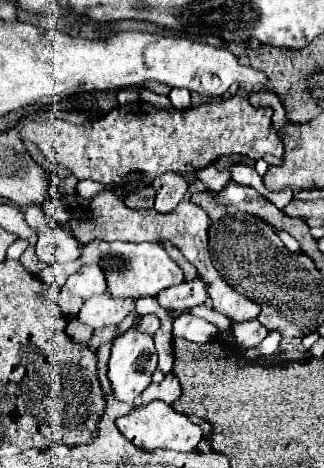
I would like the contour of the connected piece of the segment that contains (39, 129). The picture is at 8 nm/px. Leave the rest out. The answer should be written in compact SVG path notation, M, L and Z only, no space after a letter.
M239 88L229 100L209 102L199 108L161 112L145 102L135 102L111 110L93 124L71 126L63 120L19 122L23 140L31 140L43 156L67 168L77 180L95 180L119 188L131 170L147 174L147 180L167 170L177 174L197 174L223 154L247 154L259 160L263 154L281 154L283 144L271 128L271 108L253 108L247 92Z

